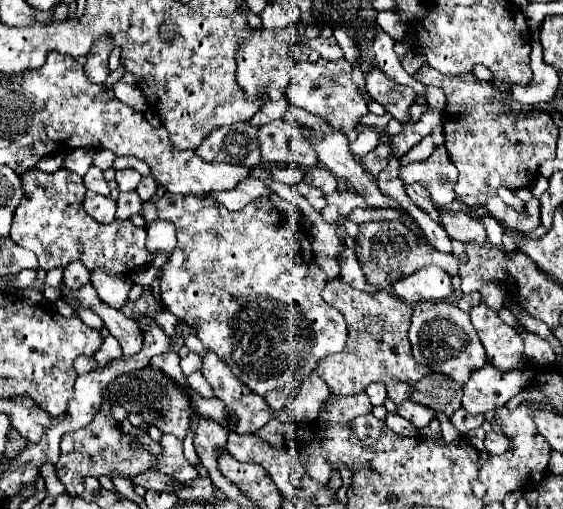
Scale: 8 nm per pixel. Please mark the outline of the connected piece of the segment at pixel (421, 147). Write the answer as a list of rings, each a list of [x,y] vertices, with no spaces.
[[[438,126],[434,129],[433,133],[424,137],[417,143],[407,154],[403,155],[400,159],[400,166],[405,167],[413,161],[413,158],[427,158],[433,153],[435,147],[444,144],[445,137],[443,127]]]

